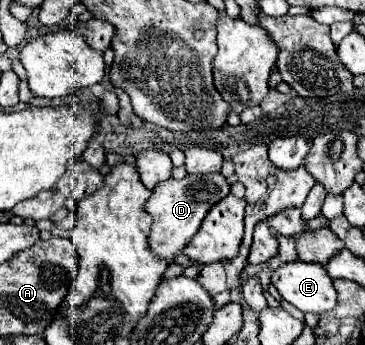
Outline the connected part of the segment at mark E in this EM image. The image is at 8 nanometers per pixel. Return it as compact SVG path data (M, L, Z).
M302 260L286 262L272 272L278 294L300 312L324 314L336 306L336 290L326 268Z

